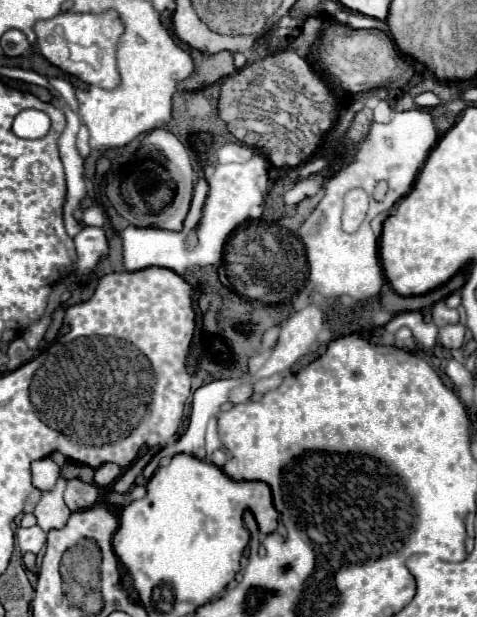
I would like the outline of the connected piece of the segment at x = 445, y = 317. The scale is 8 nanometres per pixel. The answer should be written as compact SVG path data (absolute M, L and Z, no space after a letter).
M443 301L435 303L429 313L431 313L431 321L433 321L437 327L443 327L443 325L449 325L449 323L457 323L457 321L459 321L457 309L449 309Z

